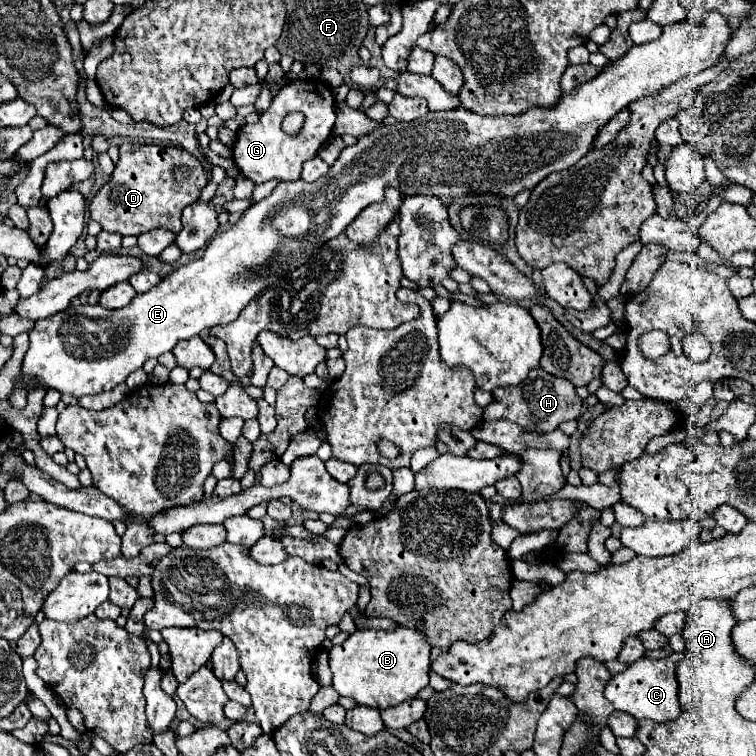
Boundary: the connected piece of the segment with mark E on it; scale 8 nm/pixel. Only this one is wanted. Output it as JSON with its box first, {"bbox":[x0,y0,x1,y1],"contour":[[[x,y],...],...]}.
{"bbox":[22,11,732,399],"contour":[[[706,11],[706,17],[700,25],[688,17],[680,23],[664,27],[660,39],[630,47],[628,55],[608,63],[596,79],[580,85],[580,89],[574,93],[562,95],[560,105],[552,109],[530,109],[528,113],[516,117],[480,117],[458,107],[438,113],[430,111],[426,117],[410,121],[410,125],[394,123],[374,131],[372,135],[364,135],[356,145],[342,151],[340,159],[330,167],[330,173],[320,177],[320,181],[306,183],[298,179],[290,183],[278,183],[266,199],[250,205],[228,231],[216,233],[200,259],[174,269],[148,293],[136,295],[130,305],[120,309],[78,305],[78,309],[68,307],[66,311],[36,321],[34,329],[30,331],[30,349],[24,357],[22,375],[38,377],[48,389],[70,393],[78,399],[114,389],[148,359],[172,351],[178,341],[200,335],[214,325],[232,323],[252,297],[272,287],[276,279],[286,277],[304,265],[310,255],[320,249],[320,245],[332,237],[338,237],[338,233],[342,233],[354,221],[364,205],[382,201],[386,187],[396,187],[402,195],[432,197],[458,197],[468,193],[496,193],[500,197],[514,197],[522,189],[534,189],[534,185],[538,185],[550,173],[568,169],[580,157],[584,157],[592,149],[592,141],[598,129],[628,103],[636,101],[638,97],[658,93],[662,87],[668,87],[680,77],[698,75],[700,71],[716,65],[730,35],[732,29],[728,27],[728,21],[718,11]]]}

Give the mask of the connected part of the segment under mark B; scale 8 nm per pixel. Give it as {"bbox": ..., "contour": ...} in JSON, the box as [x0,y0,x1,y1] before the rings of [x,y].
{"bbox":[328,625,430,709],"contour":[[[398,625],[388,631],[362,629],[352,633],[342,645],[334,645],[328,653],[332,669],[332,685],[342,697],[356,699],[358,705],[386,709],[416,697],[428,685],[430,643],[420,629]]]}

